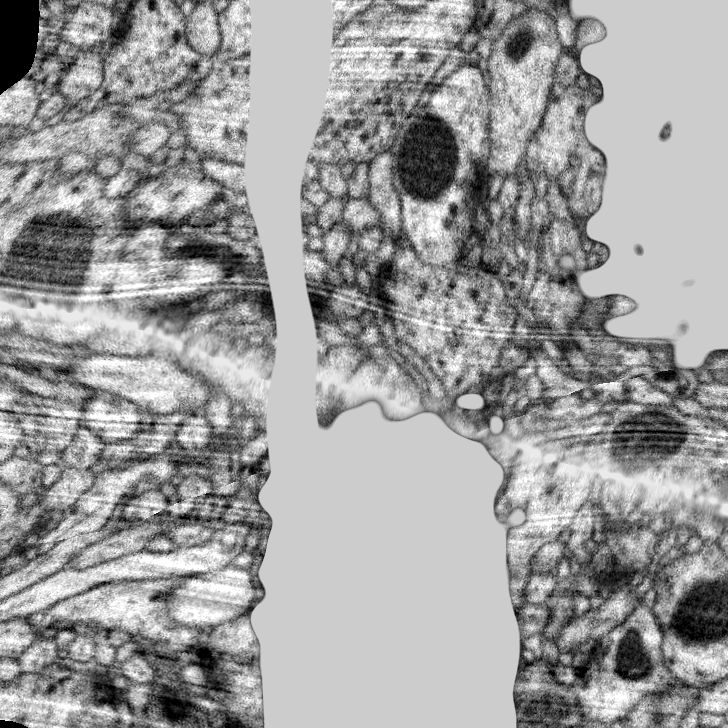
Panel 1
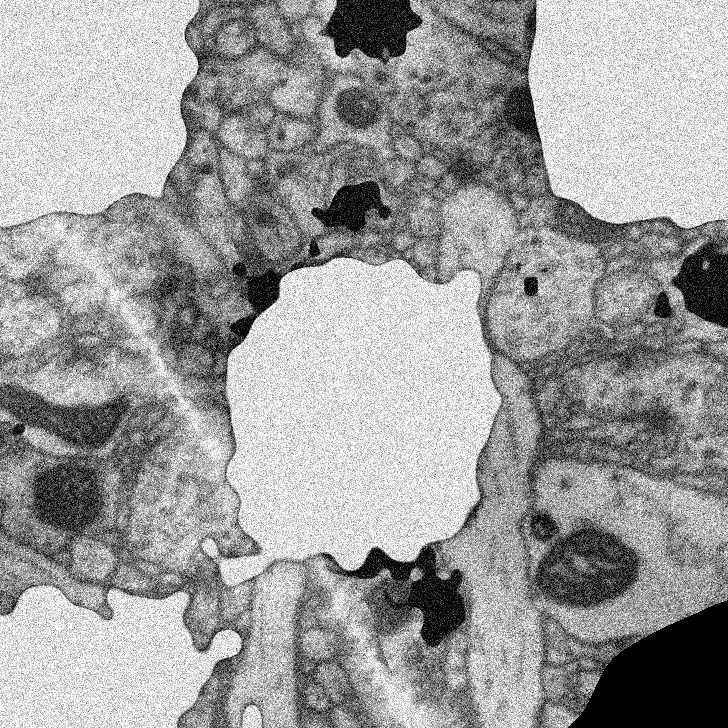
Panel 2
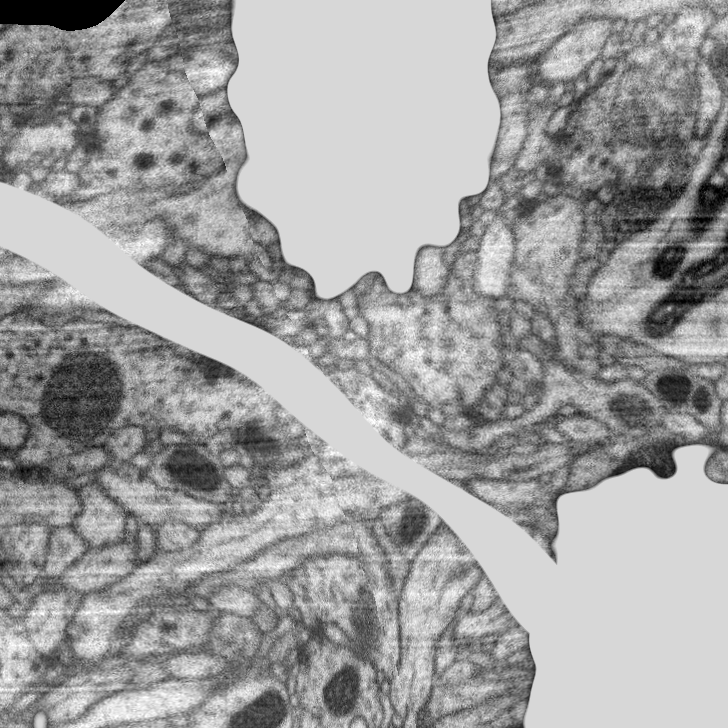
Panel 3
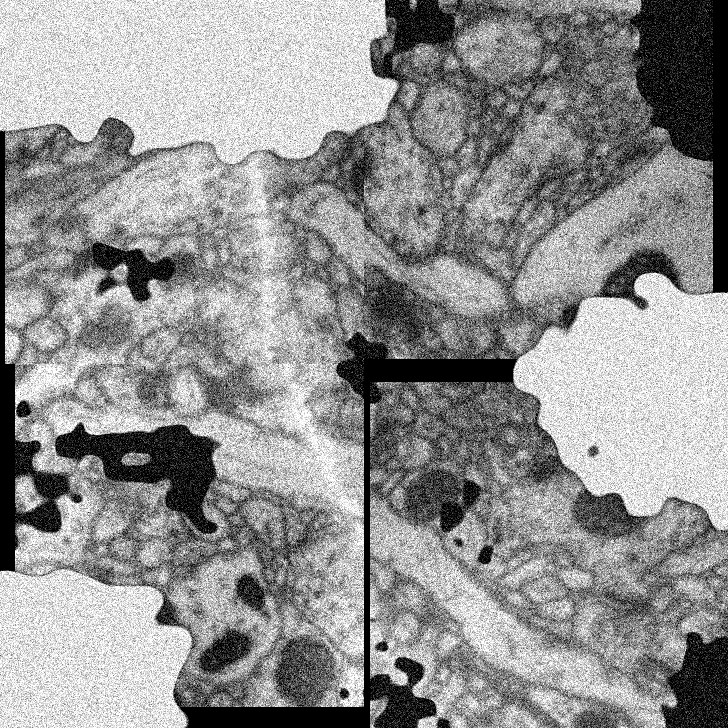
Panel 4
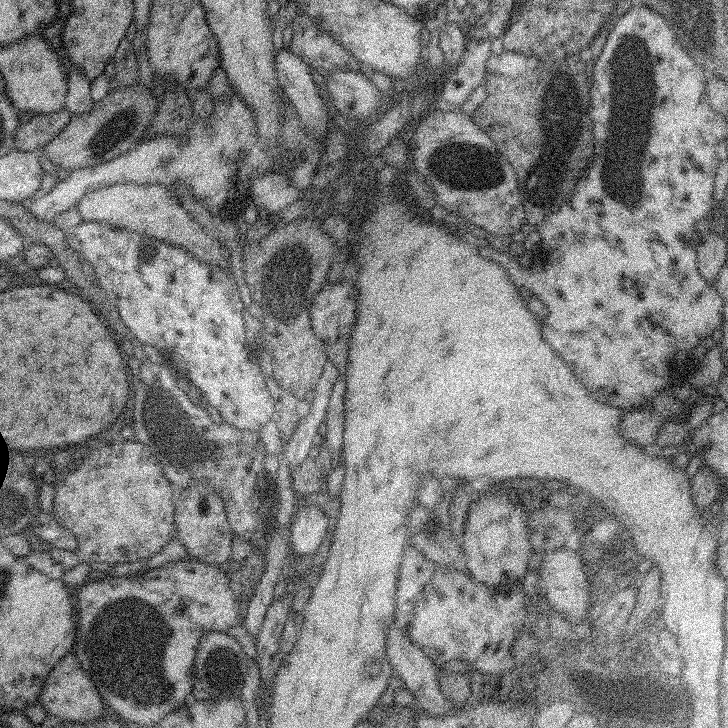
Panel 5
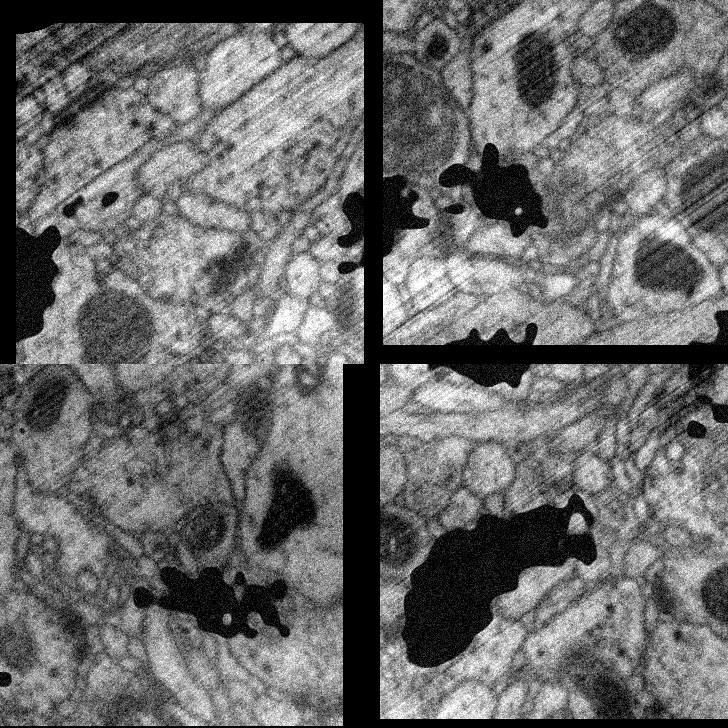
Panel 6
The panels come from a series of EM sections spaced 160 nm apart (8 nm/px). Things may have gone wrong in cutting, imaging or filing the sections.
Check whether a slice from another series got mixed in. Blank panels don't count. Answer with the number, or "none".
5

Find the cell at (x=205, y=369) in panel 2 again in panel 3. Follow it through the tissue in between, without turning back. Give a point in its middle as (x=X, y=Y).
(x=239, y=601)

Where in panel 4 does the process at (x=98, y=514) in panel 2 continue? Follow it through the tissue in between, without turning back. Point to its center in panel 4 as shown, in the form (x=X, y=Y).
(x=298, y=694)

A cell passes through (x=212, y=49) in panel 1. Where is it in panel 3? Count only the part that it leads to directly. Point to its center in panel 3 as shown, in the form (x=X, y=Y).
(x=208, y=72)

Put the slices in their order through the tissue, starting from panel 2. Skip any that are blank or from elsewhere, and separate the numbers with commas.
2, 4, 3, 1, 6

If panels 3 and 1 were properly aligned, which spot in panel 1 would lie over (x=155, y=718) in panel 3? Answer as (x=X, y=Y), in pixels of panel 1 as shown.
(x=135, y=584)

